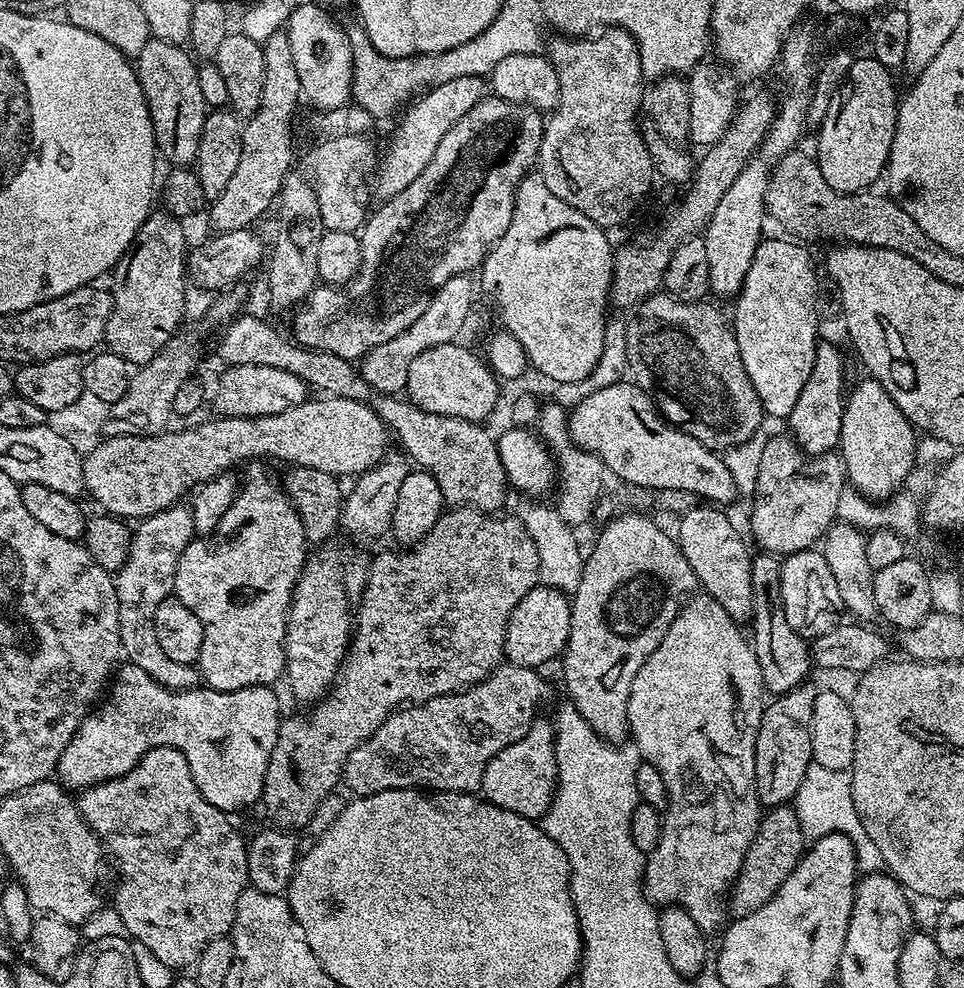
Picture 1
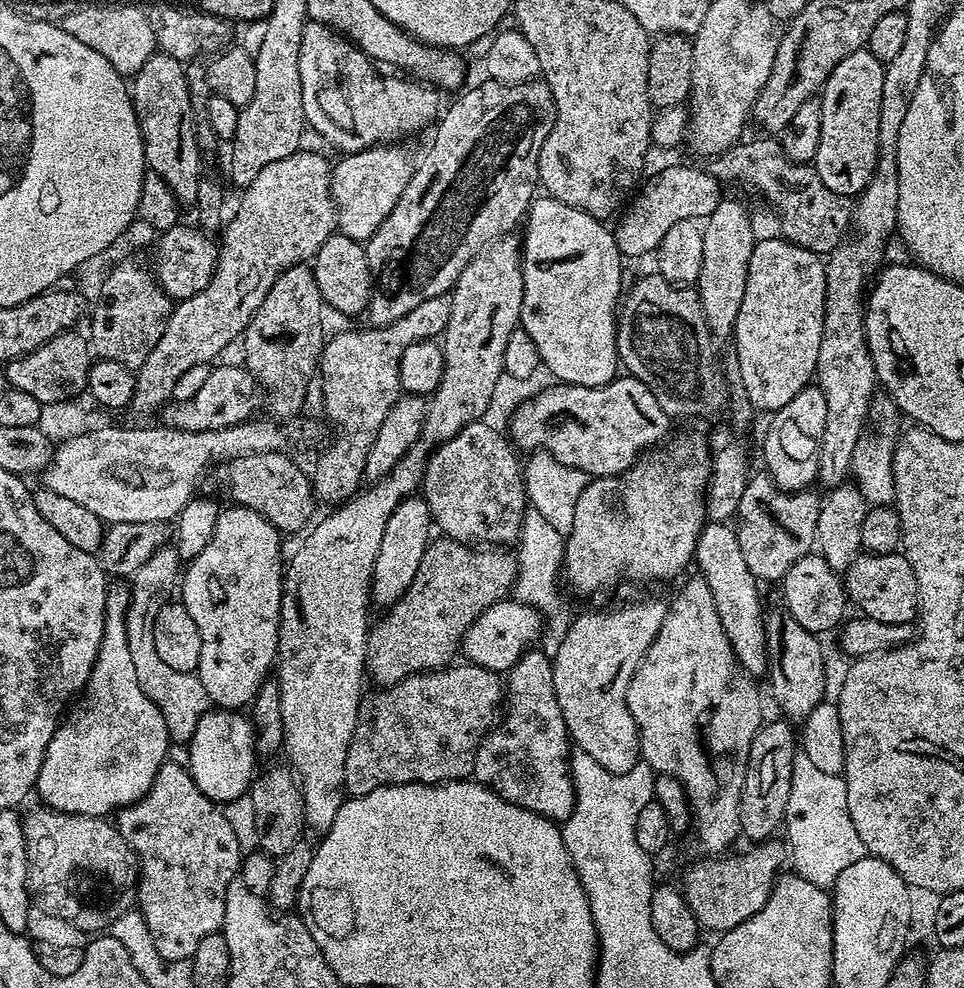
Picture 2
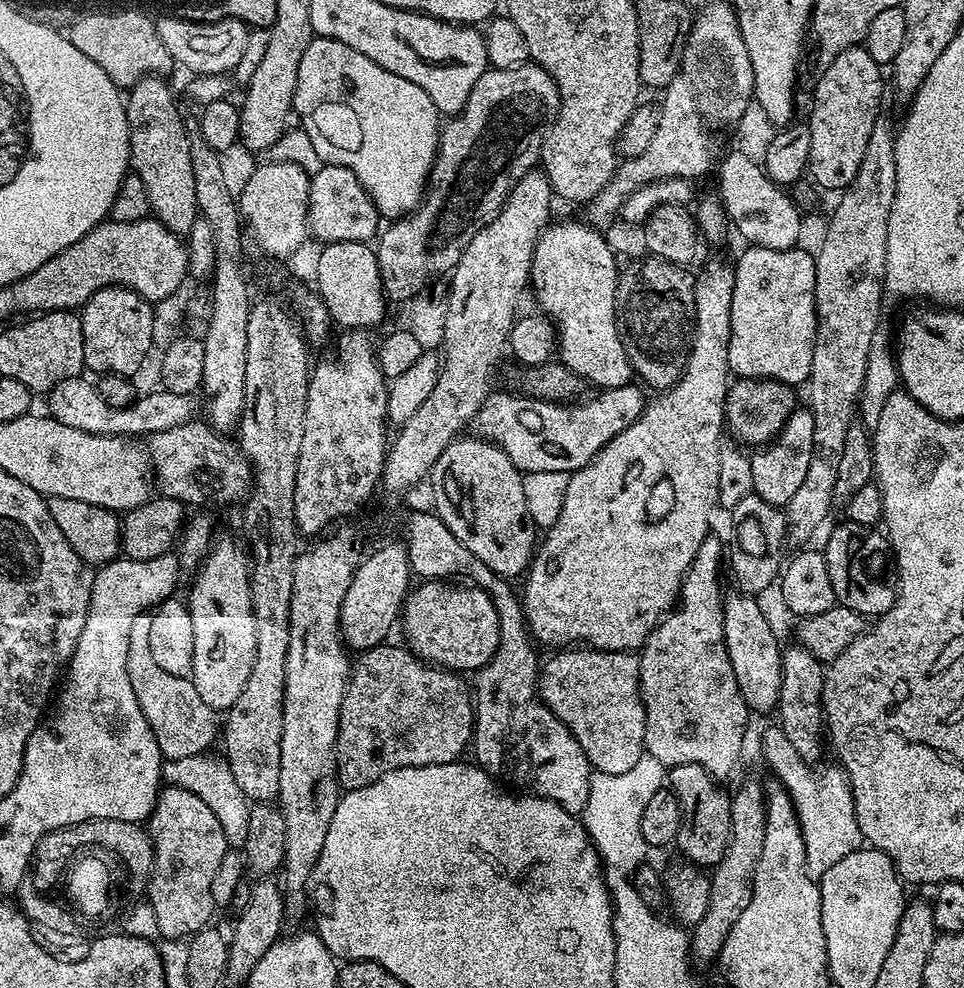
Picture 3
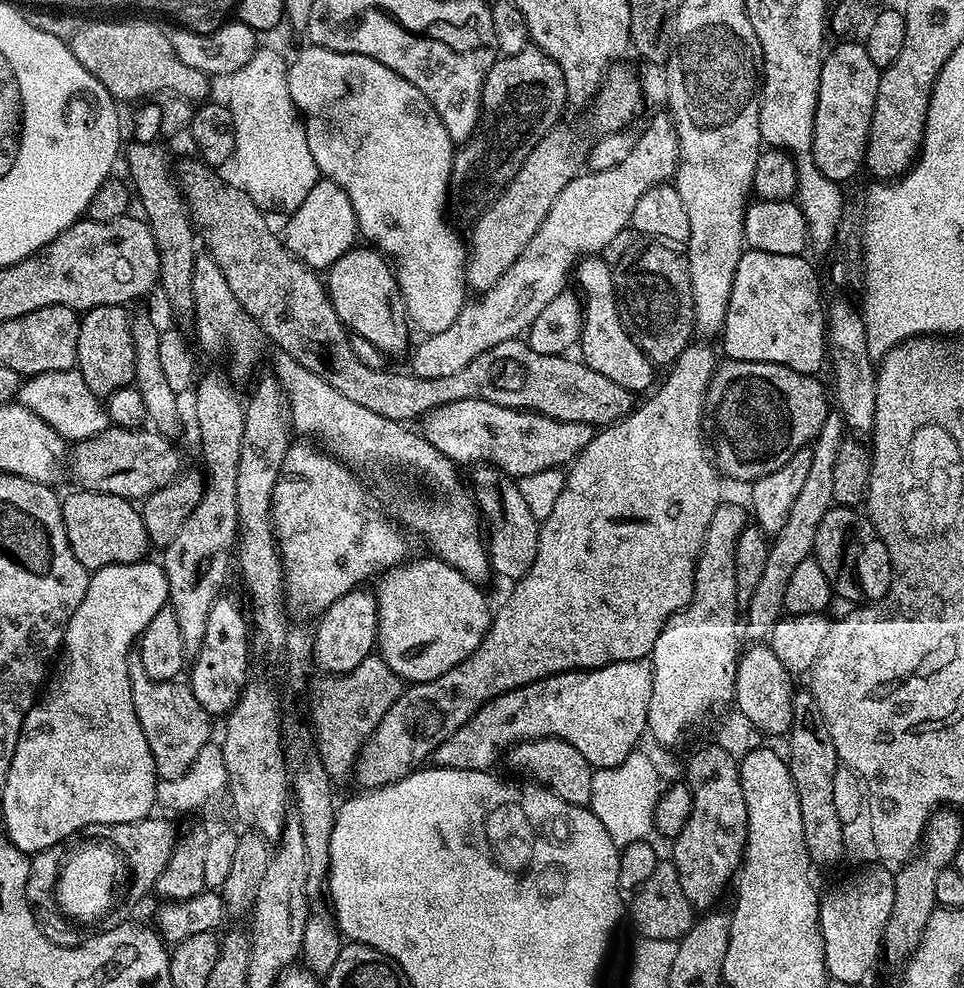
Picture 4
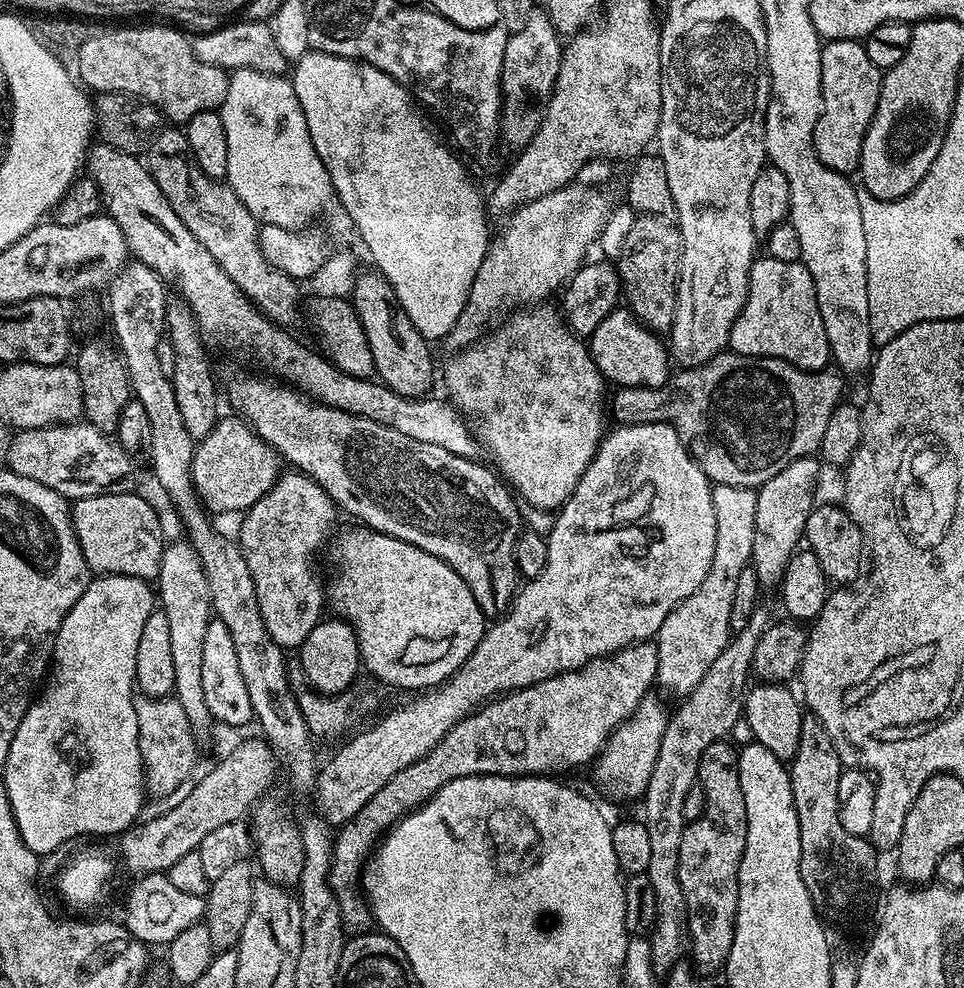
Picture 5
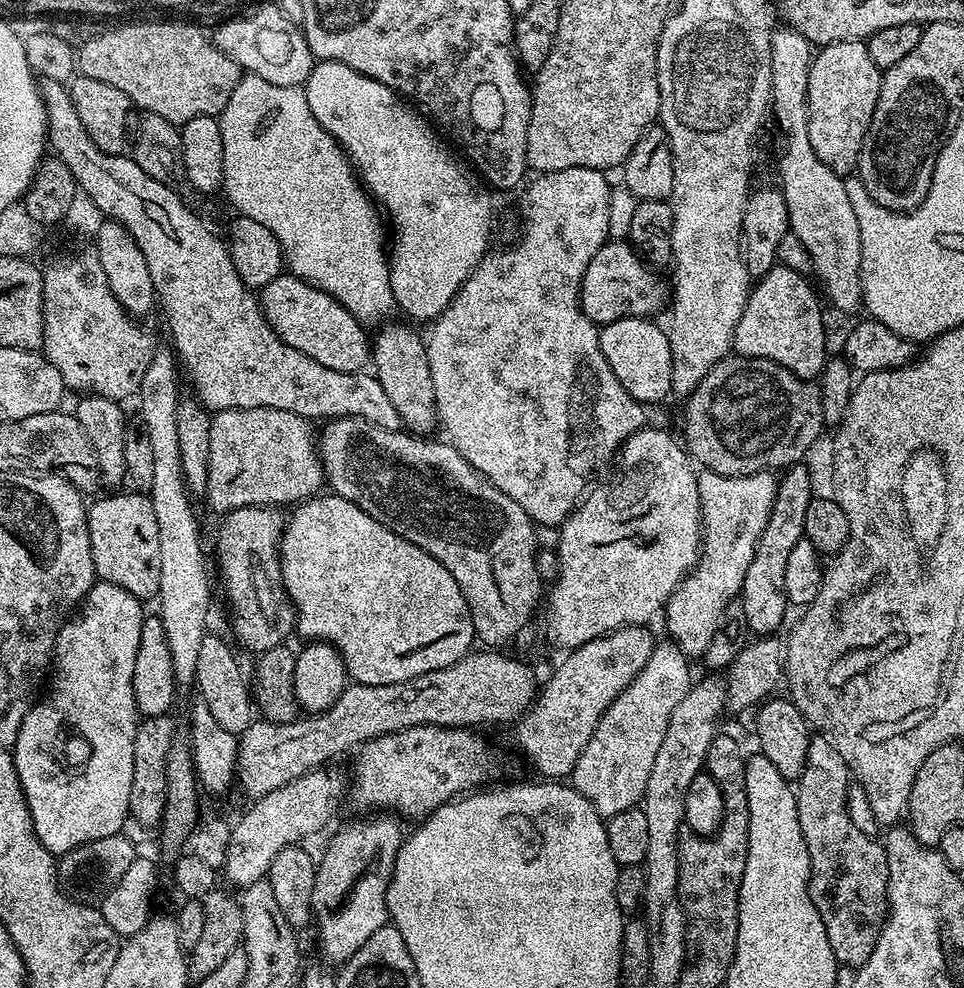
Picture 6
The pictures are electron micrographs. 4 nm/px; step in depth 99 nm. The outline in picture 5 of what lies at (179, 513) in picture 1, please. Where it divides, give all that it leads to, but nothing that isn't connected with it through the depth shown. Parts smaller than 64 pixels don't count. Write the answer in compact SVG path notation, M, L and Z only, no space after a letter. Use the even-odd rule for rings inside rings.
M172 696L135 697L138 714L138 750L144 763L144 786L149 797L171 794L189 783L188 775L196 768L198 737L186 718L186 710Z

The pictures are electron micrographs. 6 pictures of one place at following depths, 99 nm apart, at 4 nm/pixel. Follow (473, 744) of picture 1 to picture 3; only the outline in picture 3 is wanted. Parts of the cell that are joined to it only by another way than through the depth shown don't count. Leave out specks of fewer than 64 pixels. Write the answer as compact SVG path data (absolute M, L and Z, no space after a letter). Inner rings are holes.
M392 642L359 653L350 668L338 722L336 779L341 789L349 792L370 786L370 782L378 782L390 770L457 763L463 757L460 755L464 747L473 743L476 723L473 693L460 680L463 679L457 673L426 664L416 659L407 647L395 648Z

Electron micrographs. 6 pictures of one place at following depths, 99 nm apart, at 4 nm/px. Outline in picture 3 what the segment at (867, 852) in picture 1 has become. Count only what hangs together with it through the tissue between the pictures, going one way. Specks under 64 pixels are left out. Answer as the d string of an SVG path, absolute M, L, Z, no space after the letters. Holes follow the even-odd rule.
M772 724L763 730L760 738L760 752L773 771L773 777L783 785L791 798L800 824L802 863L808 876L818 880L842 858L863 847L864 839L857 825L851 784L839 769L834 768L834 770L826 770L823 773L814 770L815 767L798 754L798 750L791 745L790 738L787 738L786 732L778 724Z

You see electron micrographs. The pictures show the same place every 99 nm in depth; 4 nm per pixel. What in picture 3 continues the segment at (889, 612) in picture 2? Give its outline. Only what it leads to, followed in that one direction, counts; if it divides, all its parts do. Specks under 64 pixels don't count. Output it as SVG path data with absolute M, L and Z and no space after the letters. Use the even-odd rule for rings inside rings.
M843 522L828 536L822 545L826 558L826 570L830 570L830 586L834 586L836 603L841 608L849 608L865 618L879 618L892 609L896 601L896 590L891 583L883 584L868 573L864 559L872 556L880 547L885 547L886 540L879 531L863 524Z

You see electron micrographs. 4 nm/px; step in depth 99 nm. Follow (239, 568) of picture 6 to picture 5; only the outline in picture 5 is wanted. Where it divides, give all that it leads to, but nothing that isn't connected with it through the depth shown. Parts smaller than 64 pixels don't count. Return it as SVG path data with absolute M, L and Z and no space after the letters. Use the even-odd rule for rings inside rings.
M299 470L281 471L272 489L243 513L240 551L254 578L262 622L266 622L266 630L279 648L299 649L325 615L326 584L316 573L316 551L333 535L336 516L336 503L326 490Z

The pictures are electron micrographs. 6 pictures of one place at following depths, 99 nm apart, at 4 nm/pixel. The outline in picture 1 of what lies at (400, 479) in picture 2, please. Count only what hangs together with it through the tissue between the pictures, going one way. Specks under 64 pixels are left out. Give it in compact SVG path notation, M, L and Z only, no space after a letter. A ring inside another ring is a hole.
M320 546L309 555L304 562L304 569L300 572L300 577L296 579L296 585L292 591L292 601L288 607L288 621L286 622L286 638L284 639L284 676L288 680L288 688L292 691L292 696L296 700L301 700L304 706L324 699L328 694L328 689L336 683L336 675L340 673L340 665L344 663L344 655L348 653L348 642L352 638L354 627L354 606L359 605L360 595L364 592L364 587L368 581L368 569L370 567L369 557L364 557L362 553L355 552L352 548L328 548L332 546Z

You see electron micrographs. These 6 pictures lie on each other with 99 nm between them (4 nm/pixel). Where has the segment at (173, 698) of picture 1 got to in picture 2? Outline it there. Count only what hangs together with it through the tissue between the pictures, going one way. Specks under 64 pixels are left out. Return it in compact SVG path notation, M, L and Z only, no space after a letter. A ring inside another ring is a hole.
M109 583L102 642L98 648L92 677L88 679L88 685L85 686L78 703L63 717L54 738L50 738L50 746L46 746L46 758L42 762L34 792L37 797L40 795L41 805L53 808L55 812L77 812L103 817L115 814L135 800L141 800L148 793L160 765L165 763L167 756L164 755L170 747L166 722L158 706L154 706L154 702L146 698L142 686L138 686L138 674L134 671L134 661L130 658L130 642L126 642L129 595L130 588L127 583ZM209 710L200 719L198 741L200 740L200 772L198 783L206 798L224 806L228 801L245 795L251 789L257 775L256 730L247 715L240 710Z

